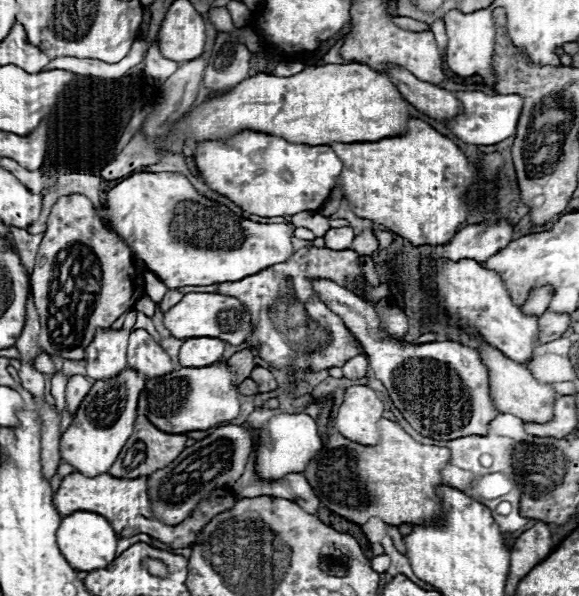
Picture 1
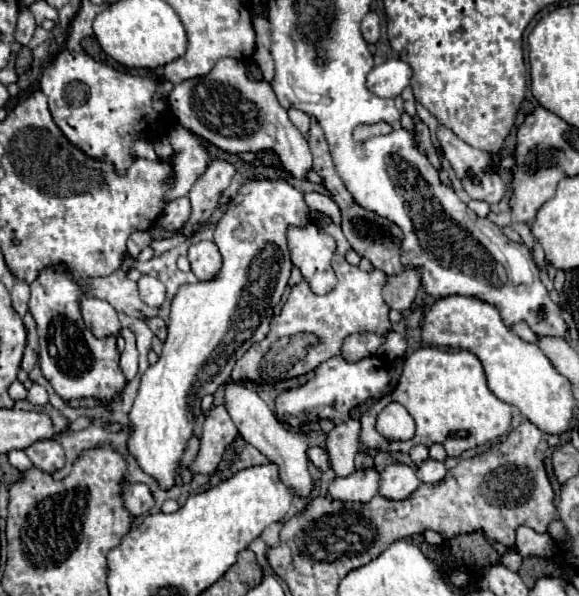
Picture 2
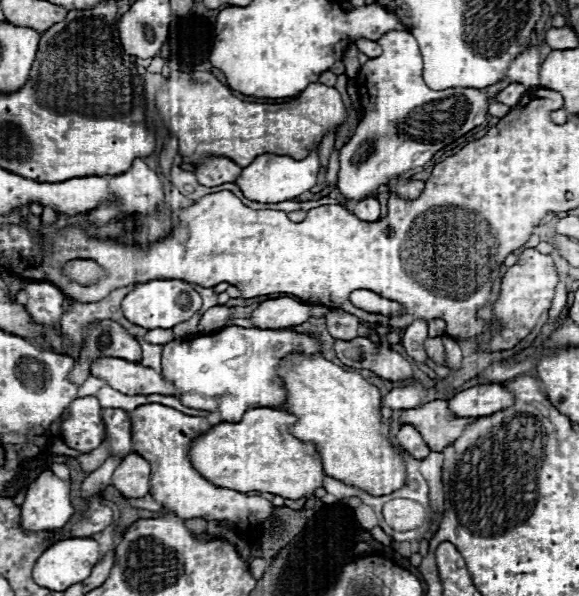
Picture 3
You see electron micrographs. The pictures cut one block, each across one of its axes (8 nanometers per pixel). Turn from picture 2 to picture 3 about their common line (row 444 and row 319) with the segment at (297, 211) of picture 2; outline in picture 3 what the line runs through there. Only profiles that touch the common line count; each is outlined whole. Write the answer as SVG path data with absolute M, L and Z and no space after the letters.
M148 280L148 282L138 282L134 284L134 288L126 294L126 298L122 300L122 310L124 316L146 328L172 328L180 322L186 322L194 312L198 312L202 306L202 298L200 294L184 280Z

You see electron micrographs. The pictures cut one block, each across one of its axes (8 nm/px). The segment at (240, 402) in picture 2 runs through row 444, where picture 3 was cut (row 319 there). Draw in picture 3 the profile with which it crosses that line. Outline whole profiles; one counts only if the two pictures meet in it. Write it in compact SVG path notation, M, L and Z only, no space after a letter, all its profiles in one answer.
M274 298L258 304L252 312L256 328L292 328L310 318L310 304L294 298Z

